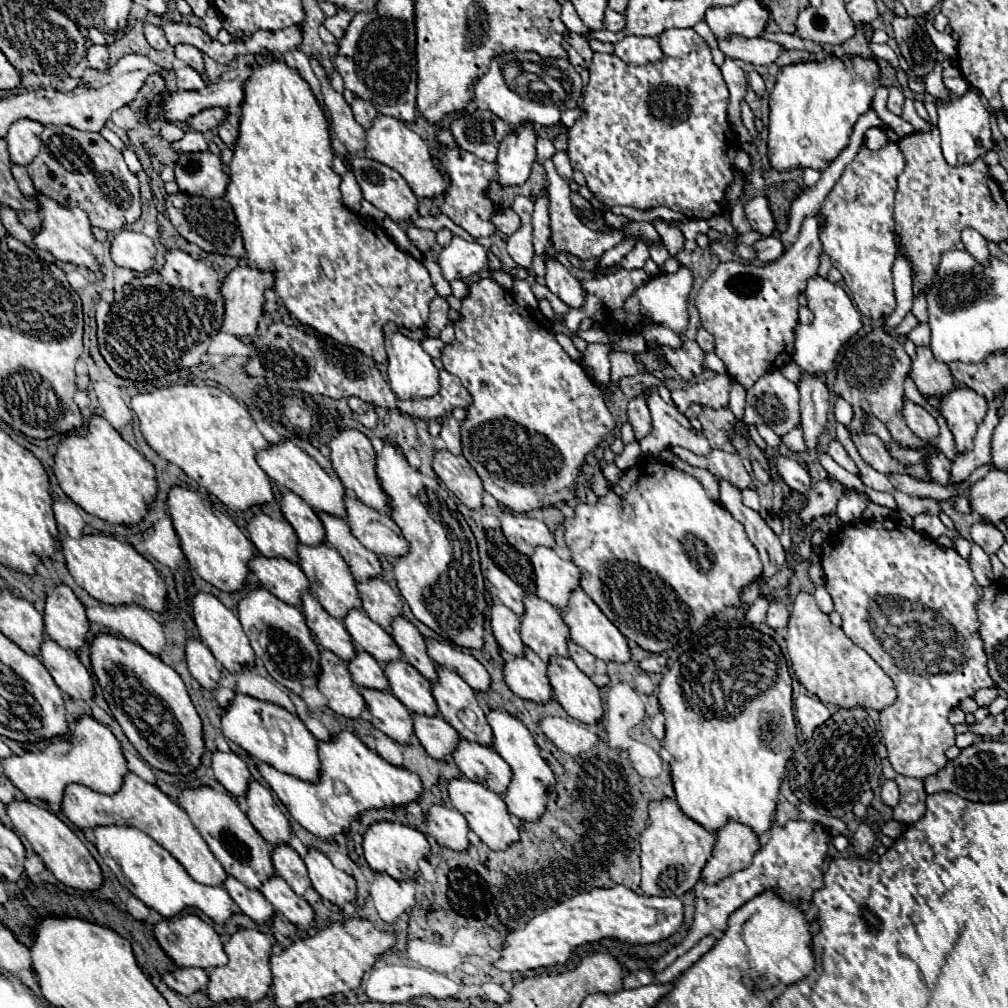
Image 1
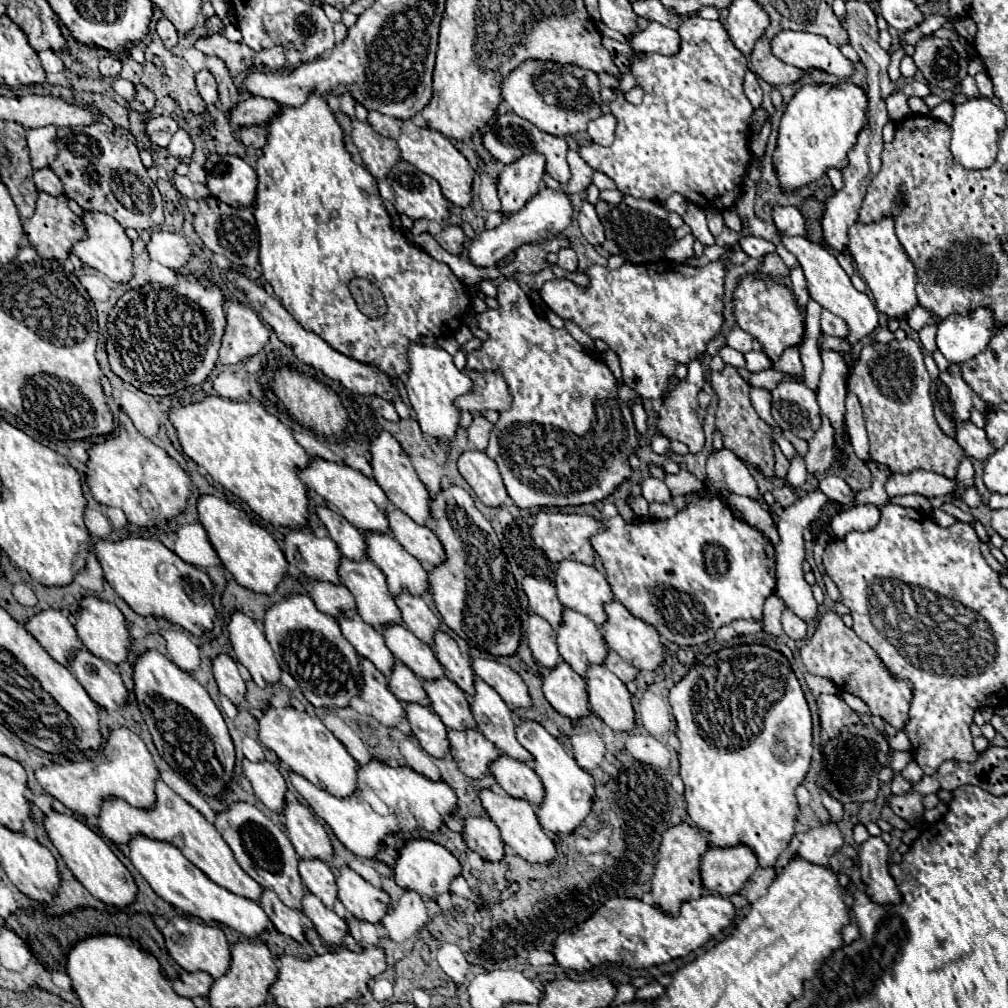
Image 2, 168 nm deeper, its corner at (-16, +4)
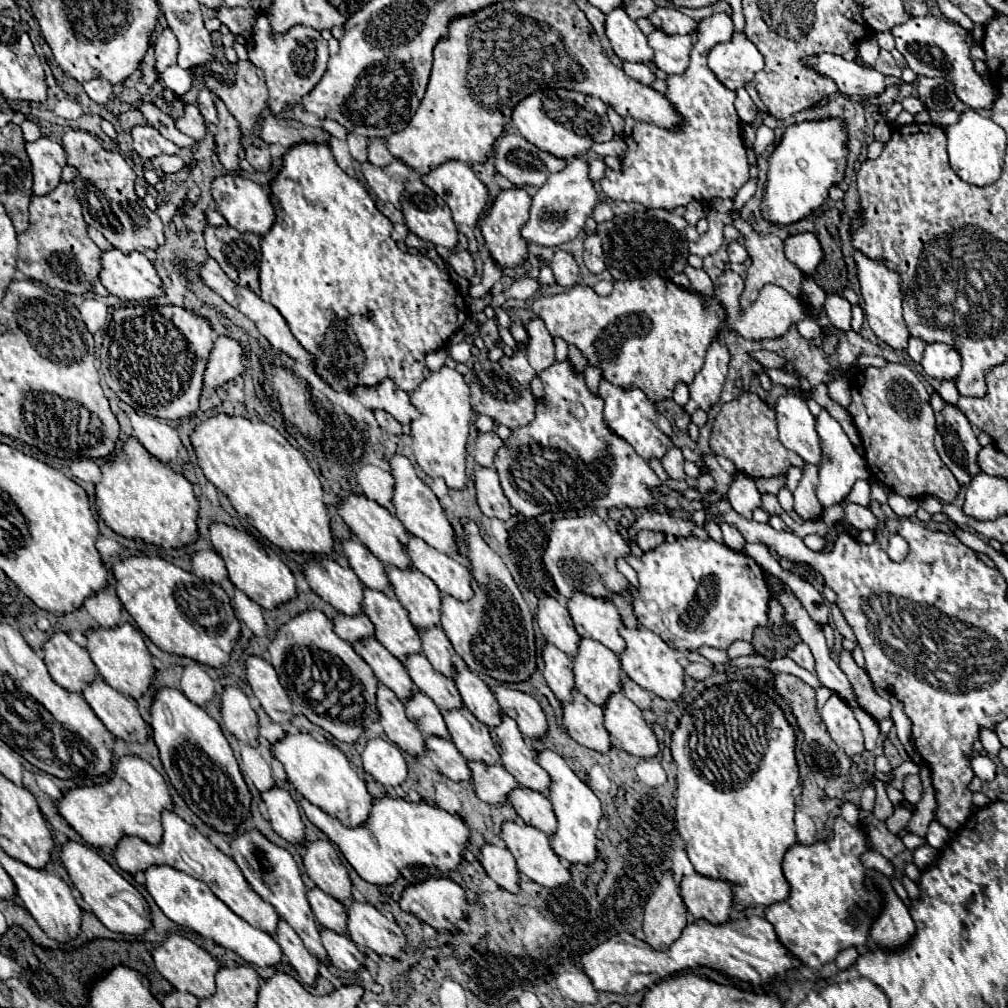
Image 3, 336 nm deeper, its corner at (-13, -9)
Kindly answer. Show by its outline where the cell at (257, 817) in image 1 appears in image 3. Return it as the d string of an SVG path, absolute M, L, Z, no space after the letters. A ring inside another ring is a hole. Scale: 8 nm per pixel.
M307 841L303 845L303 863L307 875L321 891L335 897L337 901L353 899L353 883L349 879L349 873L329 841Z

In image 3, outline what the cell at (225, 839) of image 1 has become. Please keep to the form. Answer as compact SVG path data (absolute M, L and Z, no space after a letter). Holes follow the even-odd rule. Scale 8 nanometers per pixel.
M249 831L249 833L237 835L231 841L231 851L233 851L235 863L243 871L243 875L249 881L249 885L253 887L253 891L277 909L281 919L285 919L297 931L297 935L303 939L305 947L309 949L309 953L313 957L317 957L321 963L329 963L327 951L321 945L319 925L317 925L315 915L313 915L313 911L309 907L309 901L307 901L307 887L301 879L301 871L299 871L295 859L285 849L267 841L259 831Z

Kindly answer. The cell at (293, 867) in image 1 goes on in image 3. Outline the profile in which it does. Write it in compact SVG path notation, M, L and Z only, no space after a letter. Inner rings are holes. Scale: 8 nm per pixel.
M311 889L307 897L319 925L343 935L345 933L345 907L335 897L323 893L321 889Z

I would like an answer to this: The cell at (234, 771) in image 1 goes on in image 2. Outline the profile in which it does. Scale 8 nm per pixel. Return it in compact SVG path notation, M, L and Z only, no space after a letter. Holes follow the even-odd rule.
M242 760L244 776L250 780L256 798L270 810L282 812L284 798L286 798L286 782L282 774L276 770L274 764L262 760L262 762L250 762Z

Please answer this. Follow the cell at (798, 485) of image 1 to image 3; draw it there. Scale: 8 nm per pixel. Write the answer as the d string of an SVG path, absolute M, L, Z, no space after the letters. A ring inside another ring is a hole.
M845 503L843 505L845 509L845 519L857 527L859 531L863 529L869 529L869 531L877 531L881 527L879 519L867 509L867 507L861 507L861 505L855 505L855 503Z

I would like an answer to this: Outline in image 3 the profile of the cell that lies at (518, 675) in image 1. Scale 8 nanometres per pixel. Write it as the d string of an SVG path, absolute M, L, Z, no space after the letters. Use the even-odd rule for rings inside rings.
M573 691L573 697L575 697L573 703L563 703L563 721L569 735L577 743L597 753L607 753L613 745L609 731L605 729L603 709L591 703L579 691Z

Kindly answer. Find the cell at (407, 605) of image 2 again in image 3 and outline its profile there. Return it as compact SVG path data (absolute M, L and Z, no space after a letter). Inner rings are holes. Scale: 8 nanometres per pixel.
M441 627L431 629L419 629L421 641L423 641L423 655L429 659L429 663L445 677L455 677L455 665L453 655L455 649Z

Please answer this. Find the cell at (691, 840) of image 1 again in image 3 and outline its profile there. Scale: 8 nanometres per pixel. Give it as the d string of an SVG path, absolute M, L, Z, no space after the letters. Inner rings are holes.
M667 871L645 905L645 943L657 951L667 951L671 943L681 937L681 931L689 923L687 917L687 909L679 895L679 885Z

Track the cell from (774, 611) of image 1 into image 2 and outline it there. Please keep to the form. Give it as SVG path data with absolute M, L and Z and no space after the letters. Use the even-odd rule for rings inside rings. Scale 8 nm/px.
M790 610L782 612L782 626L784 626L784 632L792 640L804 640L806 638L806 622L800 616L792 614Z

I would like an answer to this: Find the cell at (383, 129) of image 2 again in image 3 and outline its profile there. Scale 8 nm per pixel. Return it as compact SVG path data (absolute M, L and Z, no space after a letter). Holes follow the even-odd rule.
M371 139L371 141L369 141L369 163L373 163L375 167L385 167L385 165L389 165L393 159L395 159L395 157L387 151L383 139Z

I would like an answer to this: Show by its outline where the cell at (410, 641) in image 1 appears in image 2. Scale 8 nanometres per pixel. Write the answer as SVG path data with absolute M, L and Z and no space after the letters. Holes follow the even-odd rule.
M436 632L432 650L434 650L434 656L438 658L438 662L442 664L442 668L446 670L446 676L452 682L456 682L466 694L474 694L474 688L472 688L474 672L472 672L470 660L460 654L456 640L452 640L444 632Z

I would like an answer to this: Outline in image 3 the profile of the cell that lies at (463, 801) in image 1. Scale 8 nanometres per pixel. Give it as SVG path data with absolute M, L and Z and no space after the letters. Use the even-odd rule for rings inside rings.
M507 821L503 823L501 839L517 859L519 871L535 883L553 887L553 883L569 881L569 869L549 847L549 837L539 829Z

